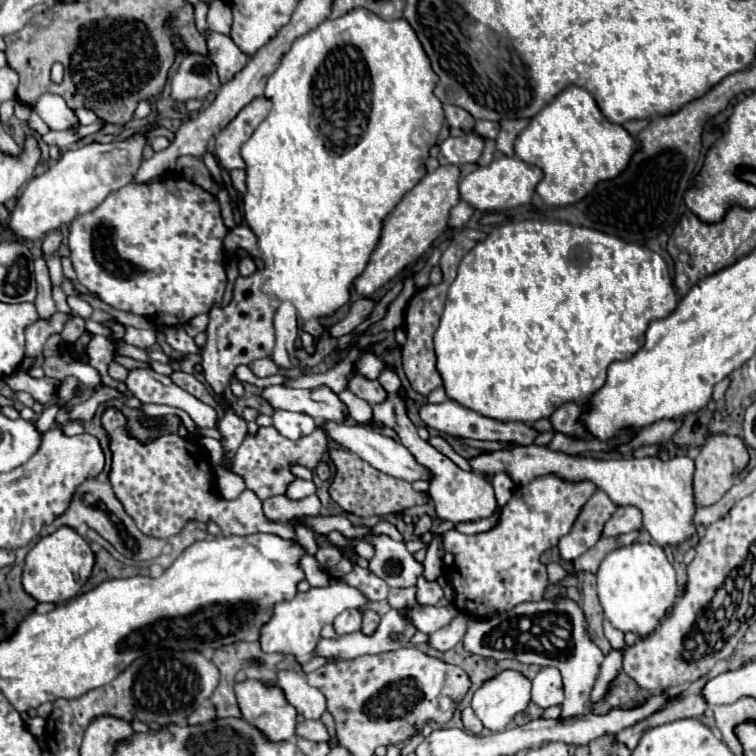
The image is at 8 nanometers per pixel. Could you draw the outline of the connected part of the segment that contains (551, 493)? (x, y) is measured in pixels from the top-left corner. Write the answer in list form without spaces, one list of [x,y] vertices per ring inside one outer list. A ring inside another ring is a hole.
[[[554,474],[545,475],[528,483],[526,487],[518,487],[512,493],[512,499],[500,511],[500,521],[494,529],[486,533],[478,533],[478,535],[462,535],[456,529],[446,531],[442,535],[442,543],[444,543],[444,553],[442,553],[444,571],[442,573],[454,591],[456,609],[462,615],[492,619],[524,601],[540,601],[548,587],[546,565],[540,561],[540,555],[548,551],[550,547],[558,545],[560,537],[564,537],[572,529],[572,523],[578,517],[582,505],[594,495],[594,491],[596,491],[596,485],[592,481],[570,483]]]

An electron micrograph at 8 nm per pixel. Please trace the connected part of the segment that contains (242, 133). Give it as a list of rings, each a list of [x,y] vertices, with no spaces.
[[[256,97],[252,99],[252,103],[248,103],[248,107],[244,107],[240,111],[240,115],[236,115],[236,119],[232,119],[216,137],[216,155],[222,163],[224,169],[232,171],[232,169],[244,169],[244,161],[240,157],[240,147],[242,143],[246,143],[250,139],[250,135],[254,133],[254,129],[262,123],[262,119],[268,115],[272,103],[268,103],[268,99]]]

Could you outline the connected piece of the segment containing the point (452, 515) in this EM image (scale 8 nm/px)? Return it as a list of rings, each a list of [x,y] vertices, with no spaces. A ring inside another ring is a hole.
[[[384,371],[378,377],[378,383],[388,391],[388,399],[380,405],[372,407],[372,417],[376,421],[382,421],[386,427],[392,427],[398,437],[402,439],[402,445],[416,457],[418,463],[426,465],[432,471],[432,479],[430,479],[430,489],[428,495],[434,503],[436,515],[444,521],[452,521],[452,523],[466,523],[466,521],[478,521],[478,519],[486,519],[496,511],[496,499],[494,499],[494,489],[492,485],[474,471],[462,471],[460,467],[456,467],[446,455],[442,455],[440,451],[436,451],[432,445],[428,445],[426,441],[422,441],[416,433],[416,427],[412,425],[412,421],[406,415],[404,409],[404,399],[398,397],[398,389],[402,387],[400,377],[394,371]]]

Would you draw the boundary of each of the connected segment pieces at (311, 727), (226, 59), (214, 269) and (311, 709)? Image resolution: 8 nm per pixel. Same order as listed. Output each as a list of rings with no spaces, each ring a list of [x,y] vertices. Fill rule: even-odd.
[[[302,721],[296,725],[296,735],[308,741],[328,741],[328,731],[322,721]]]
[[[210,33],[208,57],[212,59],[214,67],[218,69],[222,85],[228,83],[248,61],[246,55],[234,45],[234,41],[228,35],[220,35],[220,33]]]
[[[174,173],[174,177],[162,177],[152,183],[130,181],[122,189],[112,191],[98,207],[74,219],[68,235],[70,261],[80,285],[110,307],[148,317],[156,325],[176,327],[222,303],[226,289],[222,241],[226,233],[216,197]]]
[[[282,671],[276,675],[274,683],[284,689],[288,703],[294,705],[294,709],[306,719],[320,719],[326,711],[324,695],[316,687],[310,687],[302,675],[294,671]]]

